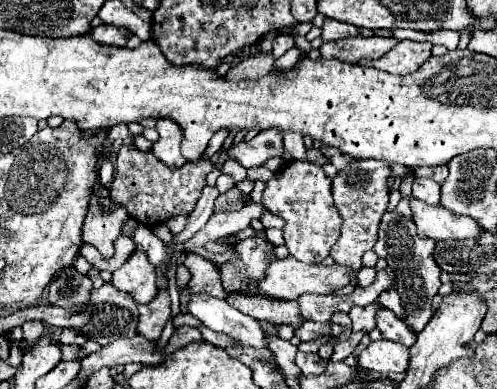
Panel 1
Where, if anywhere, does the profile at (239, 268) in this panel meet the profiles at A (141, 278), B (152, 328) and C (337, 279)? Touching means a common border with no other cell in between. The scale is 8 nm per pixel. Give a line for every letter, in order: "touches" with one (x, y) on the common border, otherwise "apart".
A: apart
B: apart
C: touches (263, 275)

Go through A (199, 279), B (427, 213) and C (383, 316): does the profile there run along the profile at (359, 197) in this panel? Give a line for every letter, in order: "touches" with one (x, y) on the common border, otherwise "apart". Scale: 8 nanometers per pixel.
A: apart
B: apart
C: apart

